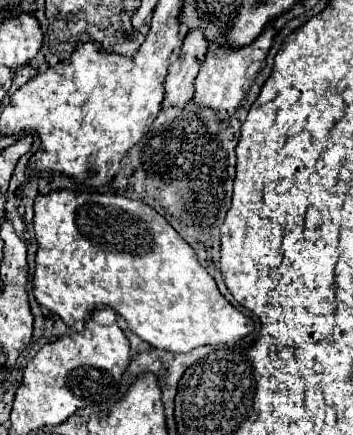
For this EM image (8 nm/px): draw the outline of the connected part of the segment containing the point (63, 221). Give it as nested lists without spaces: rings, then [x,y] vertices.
[[[56,190],[56,192],[50,192],[46,196],[36,196],[36,202],[34,202],[34,230],[36,230],[36,240],[38,240],[36,268],[34,268],[34,280],[32,280],[34,296],[36,296],[40,306],[58,314],[68,326],[74,326],[76,322],[84,322],[86,316],[100,310],[102,306],[110,306],[126,320],[128,330],[132,330],[136,336],[140,336],[152,348],[168,350],[172,354],[192,352],[194,348],[200,348],[200,346],[234,346],[234,344],[242,342],[254,330],[254,322],[248,316],[244,316],[240,310],[236,310],[220,294],[220,290],[216,286],[216,280],[202,268],[202,264],[198,264],[198,258],[196,258],[194,250],[190,248],[190,244],[182,240],[182,236],[166,222],[164,216],[160,216],[158,212],[154,212],[154,208],[150,208],[148,204],[142,204],[140,200],[130,200],[126,196],[116,196],[116,194],[88,194],[88,192],[76,194],[72,190]]]

